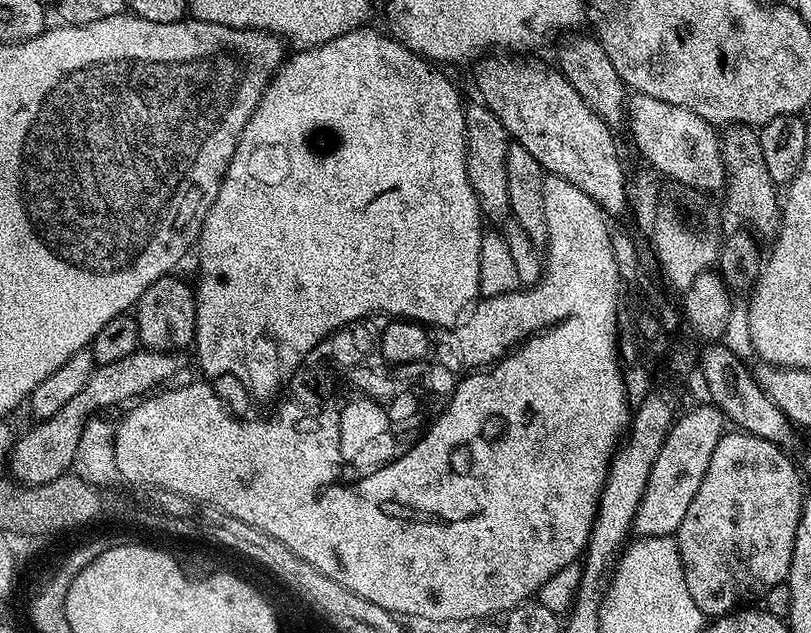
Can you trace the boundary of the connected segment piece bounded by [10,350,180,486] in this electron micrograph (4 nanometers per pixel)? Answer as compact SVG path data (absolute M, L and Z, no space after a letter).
M137 350L126 354L126 358L96 364L90 378L86 378L86 386L82 386L82 390L78 390L78 394L74 394L74 398L70 398L62 410L58 410L58 414L33 423L33 428L21 436L19 433L10 453L11 479L24 486L35 486L54 482L54 478L65 475L74 462L74 452L78 448L83 428L88 420L101 411L99 408L112 408L115 404L124 403L127 405L155 393L161 386L167 385L171 381L168 379L179 370L178 357L176 352Z

